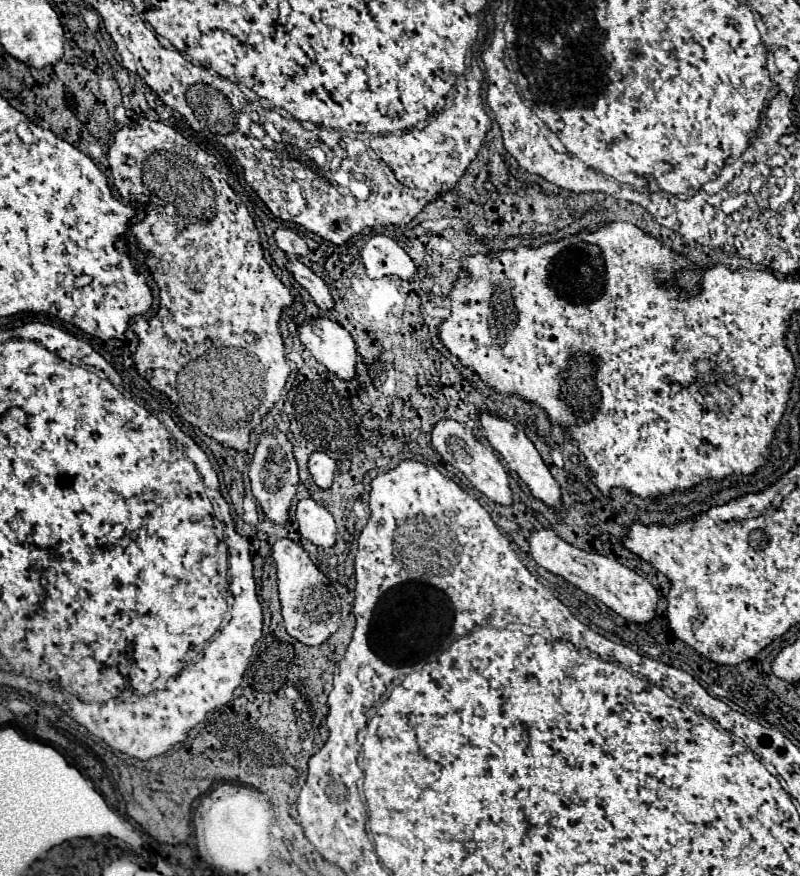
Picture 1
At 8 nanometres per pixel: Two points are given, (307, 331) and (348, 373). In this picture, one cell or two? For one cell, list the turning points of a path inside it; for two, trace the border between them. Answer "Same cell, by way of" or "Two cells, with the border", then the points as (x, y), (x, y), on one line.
Same cell, by way of (322, 353)

